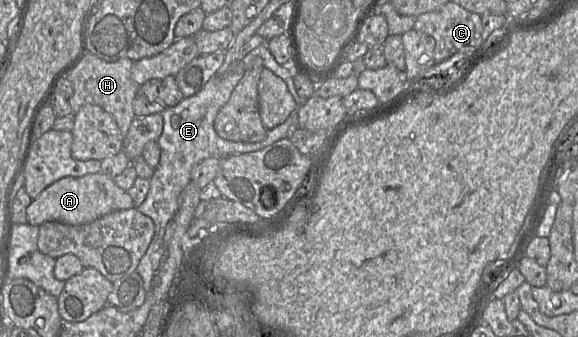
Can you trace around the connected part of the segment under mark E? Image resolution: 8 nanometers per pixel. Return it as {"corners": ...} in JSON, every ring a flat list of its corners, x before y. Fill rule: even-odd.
{"corners":[[268,41,258,46,243,59,234,62,224,74,215,74,205,86,195,95,183,98,176,106,165,108,162,112,163,131,157,140,160,148,160,161,154,169,154,174,150,178,150,189,144,202,137,210,149,217,155,226,155,233,146,253,140,260,136,272,143,280,146,291,151,289,151,283,155,276,162,256,164,255,164,234,169,221,176,214,179,207,179,196,184,188,190,183,191,174,195,167,208,158,225,158,231,155,239,155,262,150,275,142,288,138,298,127,299,111,293,111,285,121,285,125,267,131,264,140,256,143,232,142,220,138,215,129,214,121,220,109,228,102,235,87,242,79,245,71,252,64,256,57,263,60,266,69,271,70,280,77,286,84,290,94,298,107,302,107,307,99,301,98,294,84,294,71,280,65,272,56,268,49]]}

